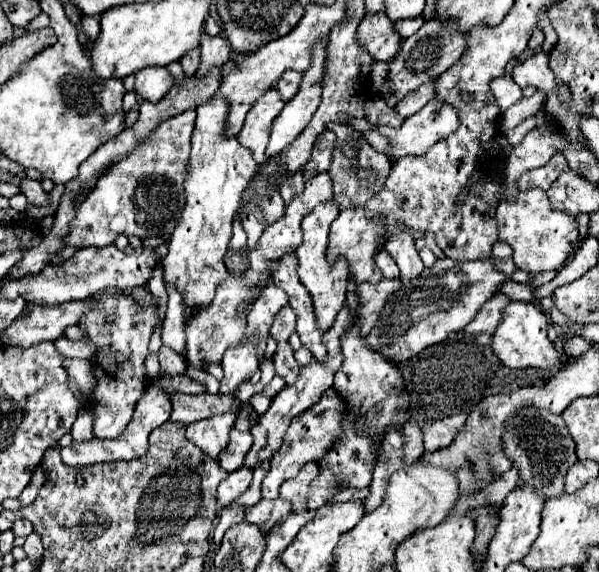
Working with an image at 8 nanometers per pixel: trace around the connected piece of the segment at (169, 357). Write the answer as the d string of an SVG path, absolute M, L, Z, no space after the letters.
M161 347L159 363L161 363L161 369L167 371L169 375L185 373L185 355L179 355L179 353L171 351L169 347Z

